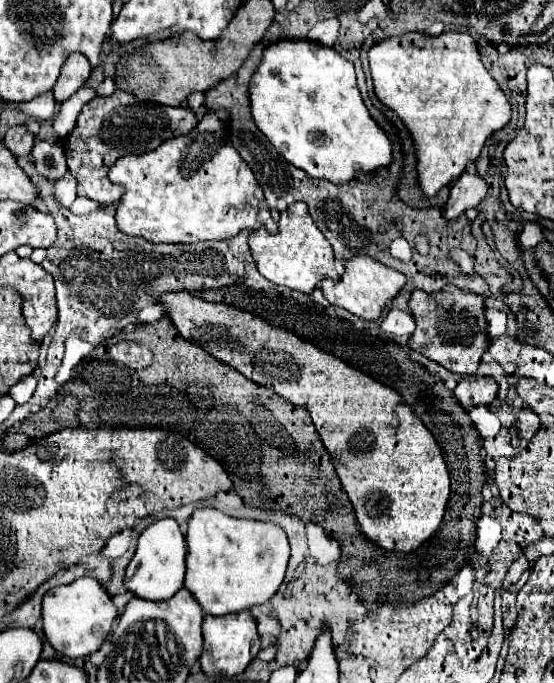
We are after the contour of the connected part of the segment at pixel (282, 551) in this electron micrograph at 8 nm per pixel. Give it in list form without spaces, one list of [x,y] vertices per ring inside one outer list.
[[[197,508],[189,520],[187,538],[187,574],[185,588],[197,598],[205,614],[223,616],[231,612],[249,610],[267,602],[285,578],[285,568],[289,562],[289,544],[287,534],[279,524],[261,522],[261,520],[243,520],[219,512],[217,508]]]

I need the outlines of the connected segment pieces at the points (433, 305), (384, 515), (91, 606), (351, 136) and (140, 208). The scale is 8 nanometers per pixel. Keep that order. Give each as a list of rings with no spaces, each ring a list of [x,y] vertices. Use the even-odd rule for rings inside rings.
[[[447,284],[447,288],[439,292],[415,290],[409,300],[409,310],[417,324],[415,332],[409,338],[411,350],[427,356],[429,360],[439,362],[451,372],[475,374],[481,356],[491,346],[491,338],[487,334],[483,296],[459,290],[453,284]]]
[[[165,292],[159,296],[159,304],[165,306],[167,316],[187,342],[201,346],[217,360],[241,372],[245,378],[271,388],[281,398],[289,400],[291,404],[303,406],[309,412],[335,464],[337,476],[355,508],[361,530],[367,534],[369,540],[385,550],[413,552],[439,528],[451,494],[449,470],[433,434],[403,402],[397,390],[383,386],[381,382],[355,370],[341,358],[305,342],[303,338],[283,328],[275,328],[265,320],[235,306],[207,302],[191,296],[189,292]]]
[[[91,576],[79,578],[67,586],[57,586],[43,598],[43,632],[47,642],[63,656],[77,658],[97,652],[111,634],[117,618],[117,606],[107,590]]]
[[[279,40],[271,44],[265,50],[261,66],[253,74],[249,92],[251,112],[257,128],[269,138],[269,142],[287,162],[305,170],[311,178],[329,180],[333,184],[347,184],[359,174],[369,176],[393,162],[393,144],[363,104],[355,82],[353,64],[339,56],[333,48],[313,40]]]
[[[207,112],[187,136],[167,140],[167,144],[141,156],[119,158],[109,170],[109,180],[125,190],[115,218],[117,228],[129,236],[143,236],[149,242],[189,244],[199,240],[227,240],[241,230],[257,230],[261,226],[271,234],[277,232],[277,224],[263,198],[259,182],[239,152],[231,148],[231,140],[227,140],[227,112]]]

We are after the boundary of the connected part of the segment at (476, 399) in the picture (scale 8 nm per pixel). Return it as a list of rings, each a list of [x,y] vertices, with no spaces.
[[[491,376],[463,378],[459,380],[453,394],[465,408],[471,408],[477,404],[491,404],[493,398],[497,396],[497,382]]]

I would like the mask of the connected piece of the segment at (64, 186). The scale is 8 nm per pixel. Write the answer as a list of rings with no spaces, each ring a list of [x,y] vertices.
[[[67,172],[67,176],[59,178],[57,180],[57,200],[63,204],[63,206],[71,206],[71,202],[77,198],[75,194],[75,178]]]

